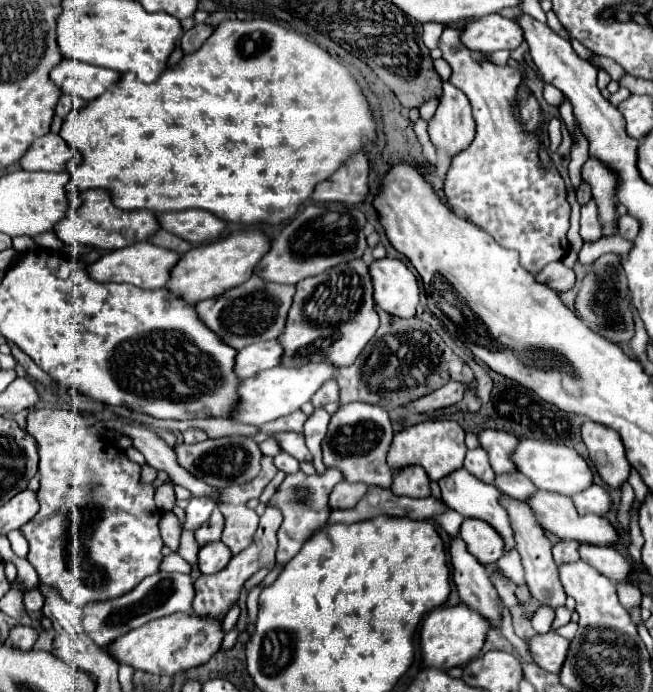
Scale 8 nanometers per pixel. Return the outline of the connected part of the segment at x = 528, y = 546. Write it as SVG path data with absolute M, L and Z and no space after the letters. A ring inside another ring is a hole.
M501 495L501 505L509 511L509 519L511 519L511 527L515 531L517 551L521 553L521 559L523 559L525 583L527 583L529 591L533 591L533 595L537 595L537 599L541 599L541 603L545 603L549 607L565 605L565 591L559 581L557 565L553 563L553 557L551 557L551 541L545 537L545 531L541 529L537 519L533 519L533 511L529 511L529 507L525 507L523 501L505 499L505 495Z

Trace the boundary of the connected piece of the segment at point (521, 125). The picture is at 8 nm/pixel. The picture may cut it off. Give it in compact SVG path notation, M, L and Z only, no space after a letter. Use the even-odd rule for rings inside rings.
M445 27L439 49L451 65L449 83L459 87L471 101L477 135L465 151L453 157L445 179L445 195L455 213L485 229L501 247L515 249L521 257L521 267L537 275L547 263L567 255L571 215L559 171L555 167L545 169L539 159L537 129L543 127L545 117L533 95L527 99L517 97L523 75L515 67L497 67L485 55L469 51L459 41L459 31ZM513 103L519 115L513 113Z

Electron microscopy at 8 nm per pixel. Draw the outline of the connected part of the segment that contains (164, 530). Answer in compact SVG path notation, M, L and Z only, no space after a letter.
M163 513L159 529L161 529L163 543L175 553L179 549L179 535L181 535L181 527L179 527L177 517L173 513Z

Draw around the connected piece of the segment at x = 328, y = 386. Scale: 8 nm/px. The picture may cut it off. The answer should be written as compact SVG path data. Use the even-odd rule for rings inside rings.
M331 379L329 383L325 383L311 399L311 403L315 407L323 407L325 403L331 403L331 401L339 401L339 385L335 379Z

